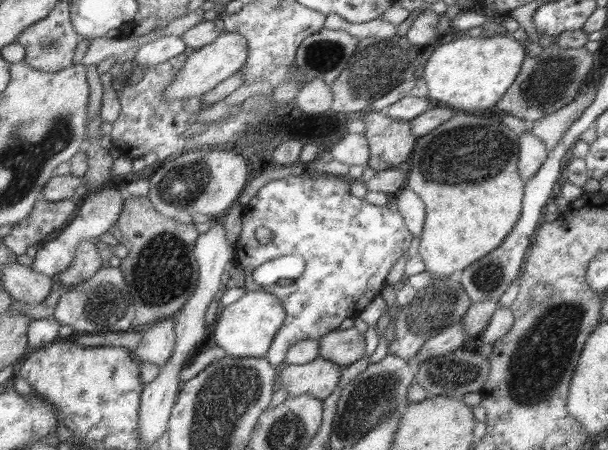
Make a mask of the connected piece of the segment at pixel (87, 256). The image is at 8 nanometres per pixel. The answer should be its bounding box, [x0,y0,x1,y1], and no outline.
[58,240,102,288]

